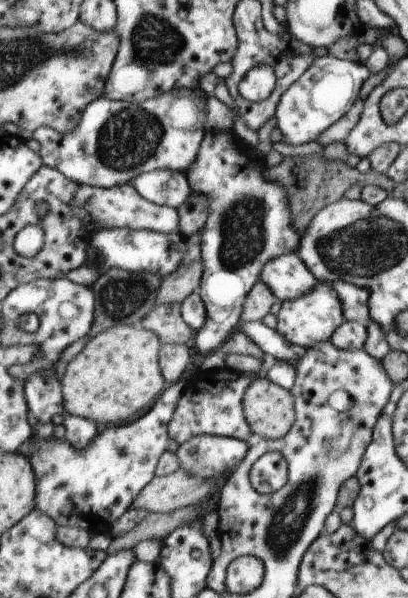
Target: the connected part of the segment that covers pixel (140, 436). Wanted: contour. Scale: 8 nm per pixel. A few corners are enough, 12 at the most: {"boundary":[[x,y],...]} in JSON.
{"boundary":[[189,381],[78,451],[20,447],[36,511],[104,533],[157,475]]}

